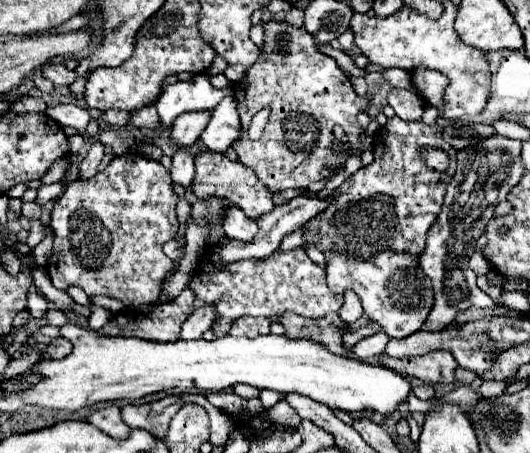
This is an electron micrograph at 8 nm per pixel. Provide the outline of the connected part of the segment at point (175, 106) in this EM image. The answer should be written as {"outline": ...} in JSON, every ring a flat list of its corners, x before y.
{"outline":[[200,74,192,80,180,80,166,86,156,100,156,108,162,124,172,126,176,116,196,110,214,110,214,106,218,106,218,102,222,102,226,96,232,96,232,88,218,90,210,84,208,76]]}

